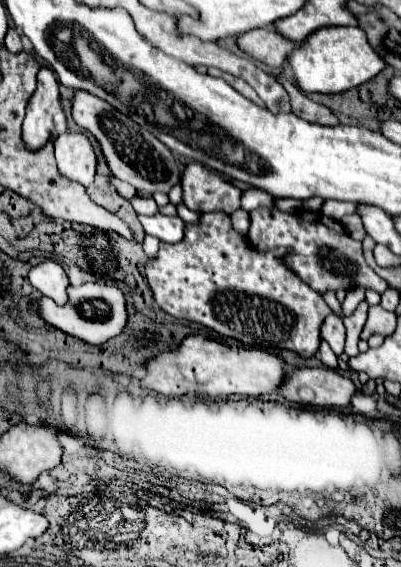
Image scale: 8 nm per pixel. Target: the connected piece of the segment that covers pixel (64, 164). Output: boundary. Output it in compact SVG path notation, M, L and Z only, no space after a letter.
M68 131L56 139L54 147L58 171L64 177L88 187L94 181L98 167L98 159L90 139L82 131Z

